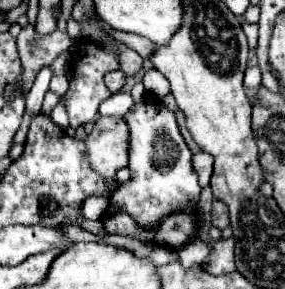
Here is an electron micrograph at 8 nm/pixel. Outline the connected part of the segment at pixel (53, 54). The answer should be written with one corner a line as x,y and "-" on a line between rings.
27,25
21,29
21,33
17,35
17,49
19,49
19,57
23,63
23,77
25,77
25,93
31,91
37,73
41,71
41,67
49,65
59,57
63,51
71,49
71,39
67,35
67,31
55,30
45,37
41,37
41,41
37,41
37,45
33,45
33,41
37,41
37,33
33,29
33,25

